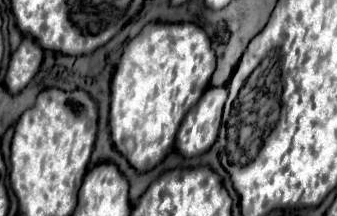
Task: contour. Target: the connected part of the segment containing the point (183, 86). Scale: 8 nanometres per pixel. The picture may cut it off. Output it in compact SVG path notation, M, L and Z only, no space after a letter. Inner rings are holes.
M152 21L124 45L118 67L110 81L110 131L116 149L130 161L136 171L156 167L170 151L180 121L188 109L206 91L216 67L216 53L208 35L194 23L158 23Z

